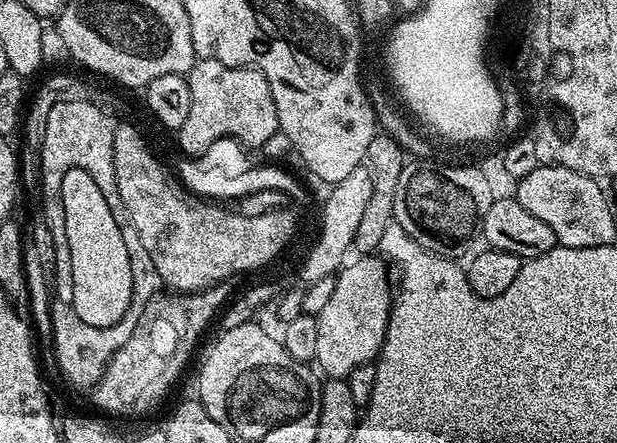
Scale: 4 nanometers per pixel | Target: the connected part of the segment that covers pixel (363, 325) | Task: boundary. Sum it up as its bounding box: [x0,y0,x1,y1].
[314,254,394,379]

